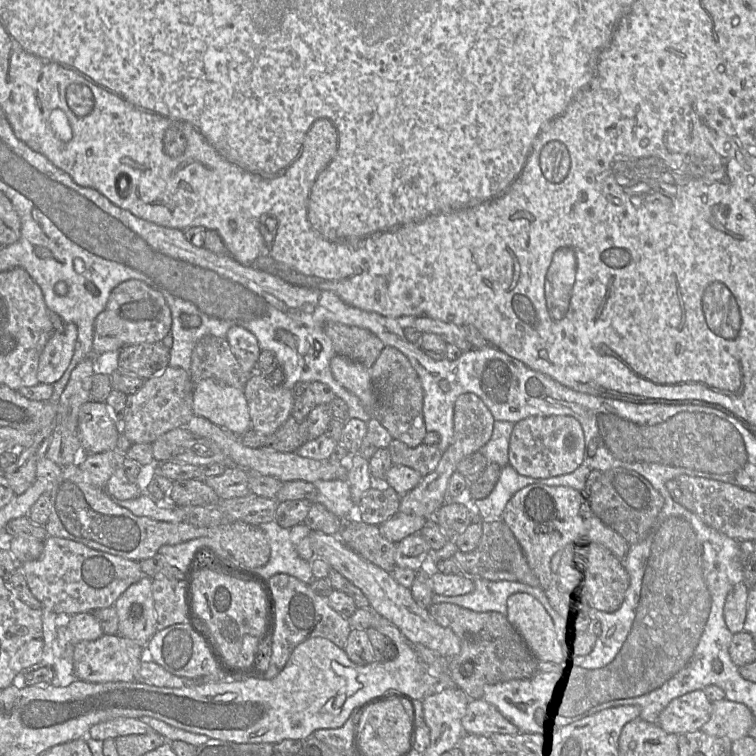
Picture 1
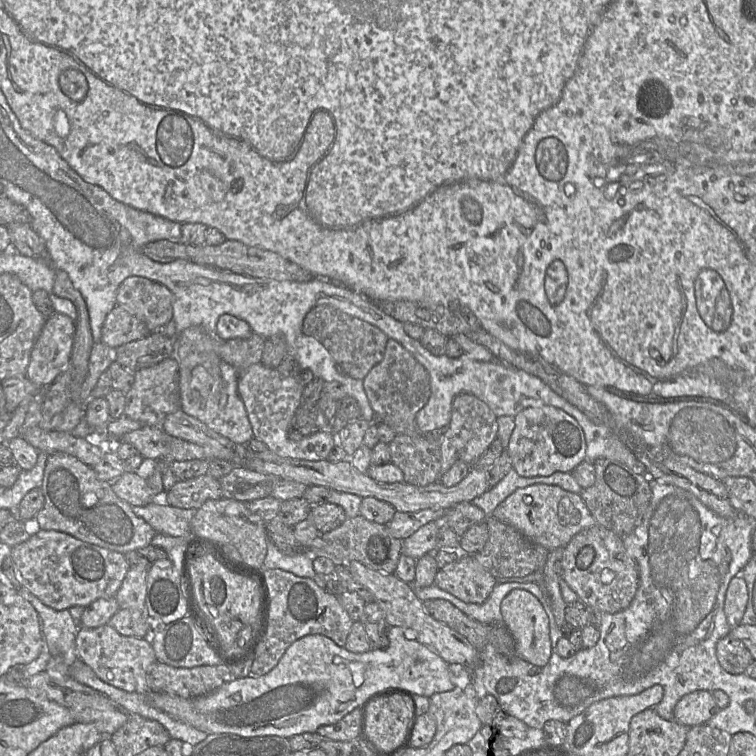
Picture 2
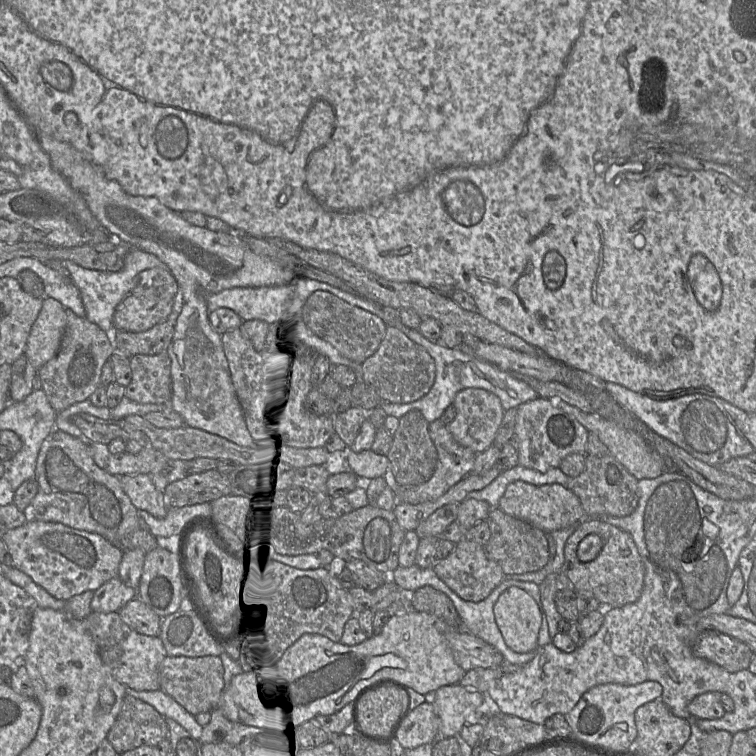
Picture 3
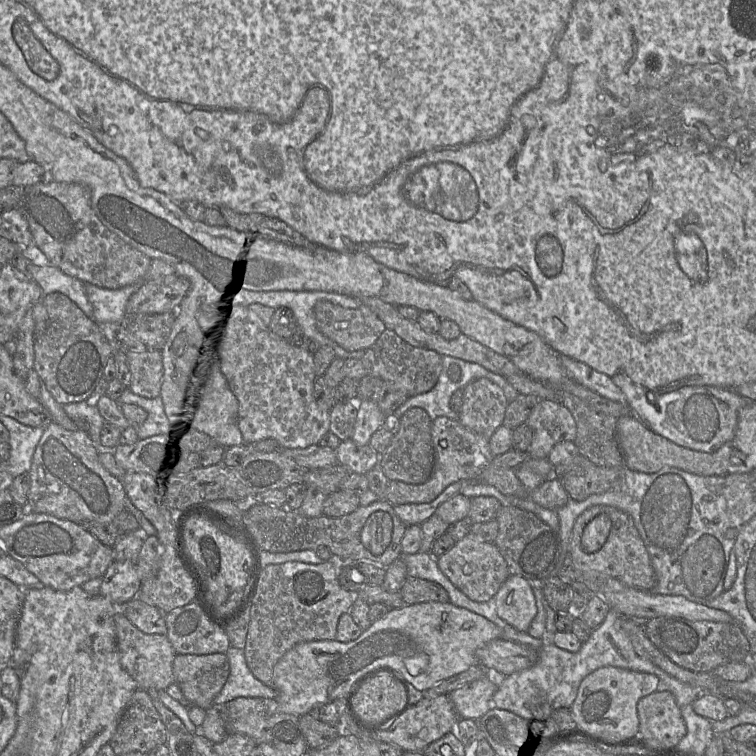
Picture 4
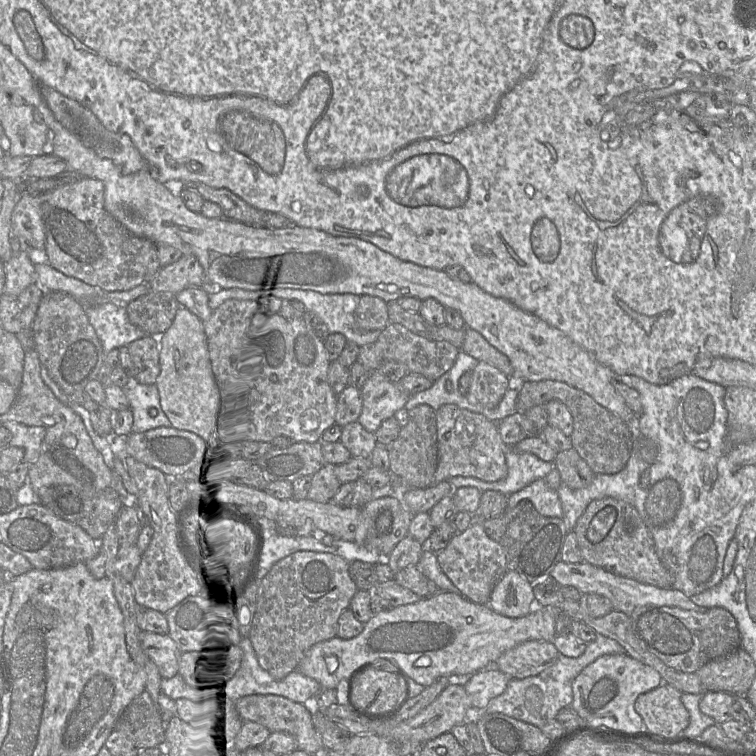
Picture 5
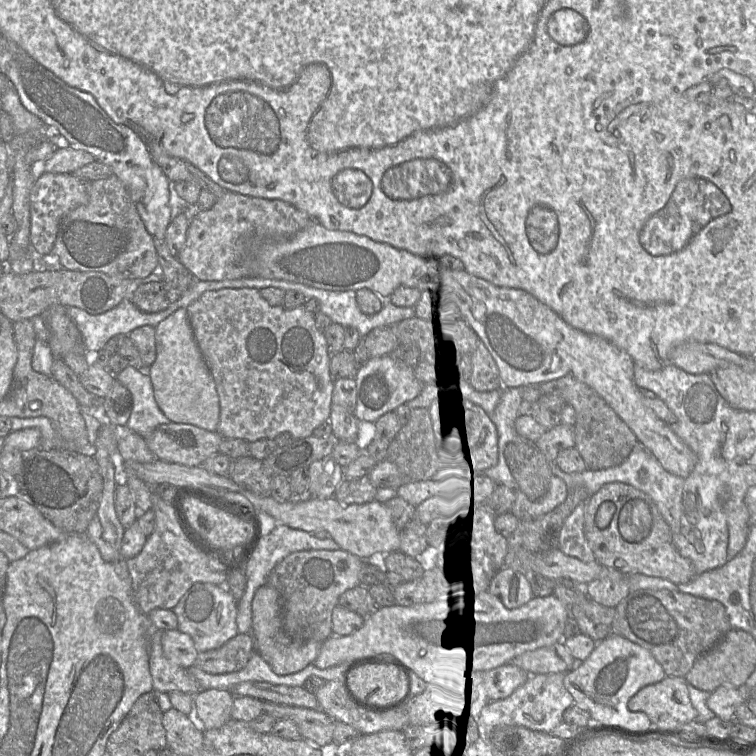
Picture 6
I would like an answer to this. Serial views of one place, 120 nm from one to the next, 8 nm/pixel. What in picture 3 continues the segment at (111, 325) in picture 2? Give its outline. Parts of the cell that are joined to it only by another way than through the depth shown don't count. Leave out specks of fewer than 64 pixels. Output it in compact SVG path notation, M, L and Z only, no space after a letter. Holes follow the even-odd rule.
M128 294L113 315L115 331L143 332L165 321L172 311L173 298Z

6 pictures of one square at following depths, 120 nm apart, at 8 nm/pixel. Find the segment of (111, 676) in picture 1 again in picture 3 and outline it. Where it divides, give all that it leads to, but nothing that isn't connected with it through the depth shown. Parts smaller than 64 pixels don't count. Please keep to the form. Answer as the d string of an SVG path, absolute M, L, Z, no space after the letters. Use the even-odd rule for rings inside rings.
M91 612L82 623L95 641L102 662L117 681L136 691L160 689L159 666L167 654L158 636L136 632L121 620L118 612Z

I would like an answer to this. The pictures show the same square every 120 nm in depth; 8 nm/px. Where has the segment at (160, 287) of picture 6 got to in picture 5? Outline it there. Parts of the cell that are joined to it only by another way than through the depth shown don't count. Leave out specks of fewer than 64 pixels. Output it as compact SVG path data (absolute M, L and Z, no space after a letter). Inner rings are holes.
M149 291L127 304L126 311L131 324L145 335L159 337L172 324L178 306L175 295Z

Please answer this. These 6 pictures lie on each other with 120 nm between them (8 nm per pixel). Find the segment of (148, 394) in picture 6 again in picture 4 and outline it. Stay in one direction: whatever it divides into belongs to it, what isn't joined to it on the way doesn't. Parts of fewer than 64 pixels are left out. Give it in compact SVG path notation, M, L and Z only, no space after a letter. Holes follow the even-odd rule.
M126 387L117 402L119 404L135 404L147 412L147 418L143 423L132 425L135 426L139 439L171 432L173 429L172 421L165 414L161 396L145 398L134 394Z

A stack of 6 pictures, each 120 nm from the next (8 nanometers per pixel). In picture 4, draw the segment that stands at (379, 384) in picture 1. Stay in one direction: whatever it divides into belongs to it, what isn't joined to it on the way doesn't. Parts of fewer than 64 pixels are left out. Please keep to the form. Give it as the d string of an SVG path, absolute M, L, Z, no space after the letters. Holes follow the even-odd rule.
M387 328L377 341L365 350L361 361L367 374L386 383L388 392L401 392L409 397L430 391L442 371L442 356L439 353L432 349L415 347Z

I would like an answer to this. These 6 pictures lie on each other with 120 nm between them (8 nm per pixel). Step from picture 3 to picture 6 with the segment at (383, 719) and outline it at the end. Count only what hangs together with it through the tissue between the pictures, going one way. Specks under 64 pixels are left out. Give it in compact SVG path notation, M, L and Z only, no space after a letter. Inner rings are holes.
M370 664L352 670L347 678L349 690L360 703L370 707L393 704L403 697L400 669L392 664Z

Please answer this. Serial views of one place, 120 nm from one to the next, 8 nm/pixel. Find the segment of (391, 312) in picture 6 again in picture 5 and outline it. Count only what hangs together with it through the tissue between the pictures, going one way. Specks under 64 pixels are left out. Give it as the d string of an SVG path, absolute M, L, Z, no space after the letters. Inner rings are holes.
M230 289L208 293L209 306L212 310L218 308L228 299L248 300L254 298L281 298L287 301L300 301L308 312L317 315L327 326L330 333L340 333L347 341L351 341L362 347L375 343L381 331L390 323L387 311L387 303L381 298L371 295L356 294L322 294L311 290L302 289L264 289L264 292L244 289Z

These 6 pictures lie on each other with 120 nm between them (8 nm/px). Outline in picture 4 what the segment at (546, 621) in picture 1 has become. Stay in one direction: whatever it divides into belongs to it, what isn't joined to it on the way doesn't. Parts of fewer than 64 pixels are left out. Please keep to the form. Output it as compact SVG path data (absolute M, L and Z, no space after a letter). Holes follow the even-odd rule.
M510 575L494 599L499 618L519 632L528 632L537 606L532 585L526 579Z

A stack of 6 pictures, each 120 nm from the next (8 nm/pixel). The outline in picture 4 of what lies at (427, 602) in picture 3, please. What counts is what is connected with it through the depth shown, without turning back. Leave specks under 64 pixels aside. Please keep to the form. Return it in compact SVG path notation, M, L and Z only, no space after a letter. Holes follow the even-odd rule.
M407 577L400 593L406 605L426 602L450 602L448 593L441 585L416 577Z

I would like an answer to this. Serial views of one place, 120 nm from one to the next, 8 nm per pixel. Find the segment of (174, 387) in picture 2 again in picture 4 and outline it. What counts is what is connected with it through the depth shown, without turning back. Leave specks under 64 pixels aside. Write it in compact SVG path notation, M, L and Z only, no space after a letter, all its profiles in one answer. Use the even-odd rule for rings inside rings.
M125 350L130 370L128 388L145 398L160 396L163 379L163 361L159 350Z

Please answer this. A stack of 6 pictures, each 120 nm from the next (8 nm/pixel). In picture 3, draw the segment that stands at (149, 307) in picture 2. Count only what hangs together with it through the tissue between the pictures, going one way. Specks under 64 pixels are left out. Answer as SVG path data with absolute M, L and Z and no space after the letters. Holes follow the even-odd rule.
M167 267L152 268L140 272L133 278L131 292L135 296L153 295L173 298L178 292L177 282Z

